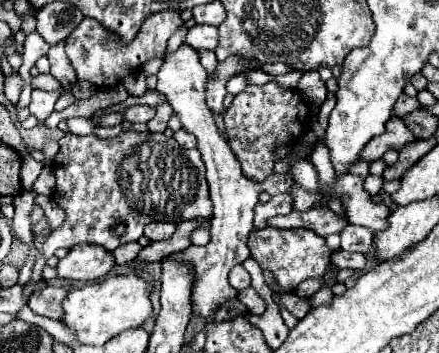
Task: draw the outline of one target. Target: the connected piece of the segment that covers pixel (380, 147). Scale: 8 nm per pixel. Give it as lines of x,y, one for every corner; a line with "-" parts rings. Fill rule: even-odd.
393,117
387,121
385,133
373,137
373,141
369,141
369,145
365,145
365,153
361,153
361,161
381,159
381,155
387,149
401,149
403,145
407,145
411,141
415,141
413,133
409,129
405,129
401,119

